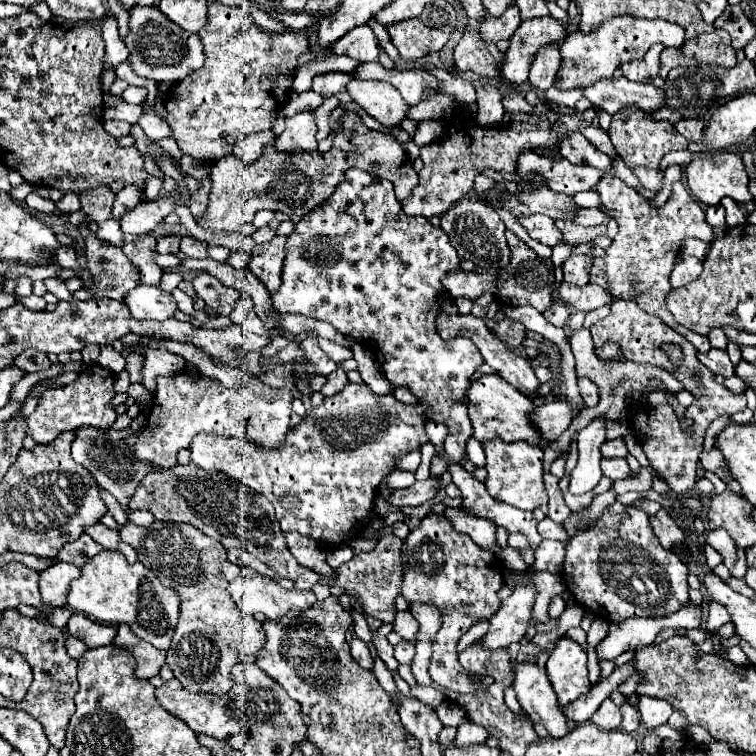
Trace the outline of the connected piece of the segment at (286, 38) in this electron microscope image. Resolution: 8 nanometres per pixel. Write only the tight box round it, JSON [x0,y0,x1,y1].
[164,2,310,164]

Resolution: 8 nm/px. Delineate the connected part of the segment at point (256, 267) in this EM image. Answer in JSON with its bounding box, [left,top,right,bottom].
[250,236,286,292]

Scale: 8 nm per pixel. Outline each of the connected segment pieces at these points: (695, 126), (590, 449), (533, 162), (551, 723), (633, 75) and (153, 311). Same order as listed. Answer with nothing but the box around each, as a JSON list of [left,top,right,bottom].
[[674,118,704,142],[570,416,608,494],[518,150,602,194],[512,662,570,738],[620,46,664,82],[124,284,178,320]]

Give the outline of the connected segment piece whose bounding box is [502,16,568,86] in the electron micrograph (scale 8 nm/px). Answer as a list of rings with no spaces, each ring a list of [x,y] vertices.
[[[552,16],[522,22],[510,38],[510,50],[502,62],[502,76],[518,86],[524,84],[528,80],[528,70],[534,54],[550,42],[560,46],[566,40],[566,32],[568,28]]]

